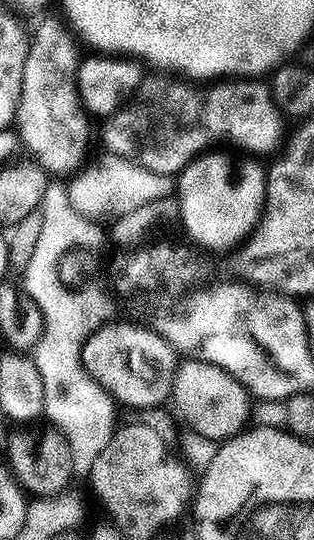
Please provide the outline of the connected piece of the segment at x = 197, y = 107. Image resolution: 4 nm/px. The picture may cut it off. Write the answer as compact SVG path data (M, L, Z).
M159 76L163 78L144 77L143 83L139 89L135 91L133 97L126 104L119 107L114 114L110 115L107 127L103 130L103 142L111 149L110 153L116 158L130 158L144 166L149 172L157 172L158 174L178 175L179 171L183 170L194 158L201 154L208 153L218 142L233 142L237 146L241 146L242 151L255 152L257 150L261 154L267 154L270 150L278 151L281 143L284 141L285 133L283 134L284 115L281 113L279 106L275 103L274 96L271 94L270 85L266 81L260 80L255 76L231 76L226 80L215 80L210 84L200 84L195 80L188 80L183 76Z

